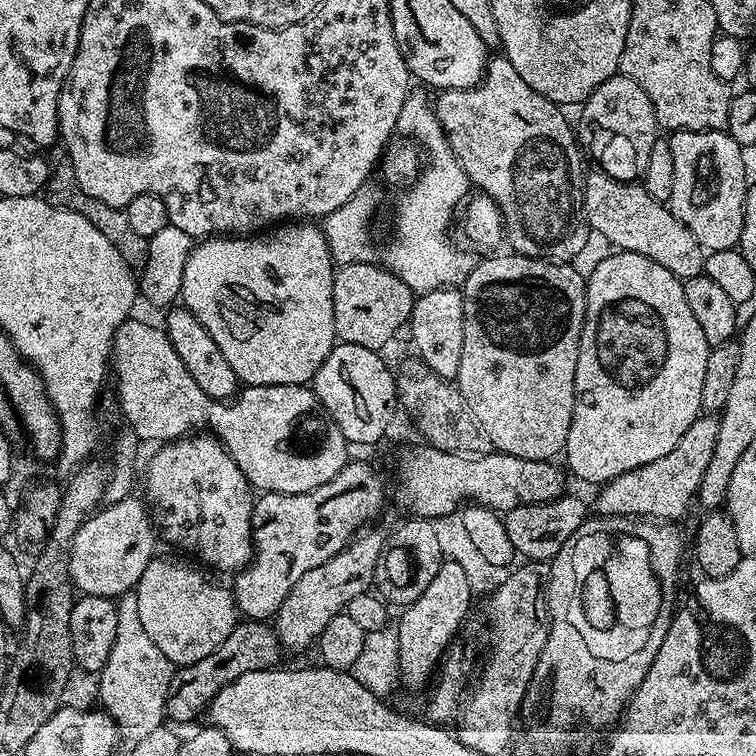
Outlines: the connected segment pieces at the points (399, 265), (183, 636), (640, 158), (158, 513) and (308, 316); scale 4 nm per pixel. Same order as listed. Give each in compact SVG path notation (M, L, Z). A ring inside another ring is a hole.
M413 91L406 98L402 114L398 114L396 132L423 149L426 163L410 187L401 191L404 193L396 204L396 241L385 250L383 267L400 278L415 294L463 285L478 260L448 241L448 227L452 224L456 207L458 212L469 195L468 176L462 170L459 158L450 150L435 107L431 103L424 104L422 93Z
M154 558L142 570L142 578L134 589L138 598L138 618L142 618L142 626L146 634L170 658L174 666L183 666L198 662L198 658L206 658L215 650L222 641L228 637L230 630L234 630L238 623L238 609L236 597L231 587L223 588L220 584L215 584L212 580L207 580L199 567L191 568L188 564L179 564L176 560L160 560Z
M617 74L602 82L588 99L579 105L580 121L575 121L574 131L578 143L593 160L595 167L615 180L639 181L650 159L650 146L658 139L658 125L652 100L634 82L634 78Z
M189 434L181 436L178 440L169 440L161 443L160 448L148 460L148 469L145 470L144 476L144 493L143 499L146 501L146 507L150 513L150 519L159 535L168 544L173 544L176 548L181 548L184 552L189 552L192 556L197 556L201 560L201 565L209 564L212 568L217 568L220 572L239 573L241 568L247 568L252 562L252 505L254 503L254 489L249 484L246 474L242 474L242 470L238 470L238 462L234 462L234 458L230 458L228 451L224 449L222 441L217 440L211 434Z
M284 222L271 230L261 231L259 234L216 234L211 238L204 238L191 249L188 261L185 266L185 273L182 274L181 290L179 299L183 307L190 309L194 318L202 322L204 329L218 342L218 350L230 362L234 369L237 381L241 385L251 386L254 384L303 384L307 385L312 377L326 362L330 350L337 343L337 336L334 324L334 302L332 301L332 287L334 286L334 261L328 249L328 240L324 237L323 231L316 228L312 222Z

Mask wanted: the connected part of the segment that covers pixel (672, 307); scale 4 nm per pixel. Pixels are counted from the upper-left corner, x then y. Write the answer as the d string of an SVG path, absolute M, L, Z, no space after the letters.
M613 251L586 278L588 293L586 294L586 314L584 315L584 329L580 335L580 349L578 350L578 366L574 374L574 414L570 422L570 434L566 438L563 459L568 459L566 468L580 480L588 484L603 486L610 483L618 474L626 474L626 470L634 470L638 466L646 466L646 462L654 462L654 458L662 458L662 454L670 454L674 446L678 446L678 438L690 430L696 417L701 415L702 409L702 377L706 375L706 358L710 345L706 342L706 334L702 334L702 326L698 326L698 318L694 318L694 310L690 310L690 302L686 302L684 285L666 266L658 266L650 258L633 252Z

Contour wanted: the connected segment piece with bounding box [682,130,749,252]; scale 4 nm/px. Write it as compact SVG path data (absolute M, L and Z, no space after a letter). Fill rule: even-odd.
M718 131L718 138L712 138L712 132L682 132L682 138L690 138L692 150L702 152L716 152L716 164L724 164L722 168L726 170L738 170L738 172L720 172L720 188L716 194L714 202L704 202L704 208L698 208L696 212L688 212L688 221L685 222L686 230L698 238L698 242L708 252L717 252L727 248L736 248L740 242L742 226L744 225L744 203L748 193L749 182L744 176L744 167L742 166L742 154L744 149L734 138L728 135L727 131Z

